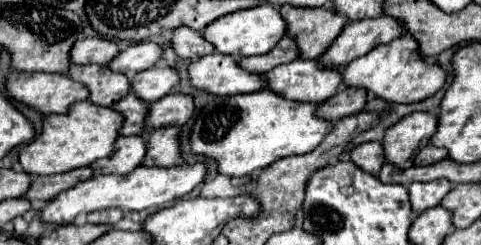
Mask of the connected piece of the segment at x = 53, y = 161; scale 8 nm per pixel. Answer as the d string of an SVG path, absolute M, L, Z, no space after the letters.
M92 101L74 103L66 115L46 115L42 133L20 151L20 165L30 175L66 173L78 167L92 165L100 157L112 155L114 141L120 135L124 117L112 107L92 105Z

